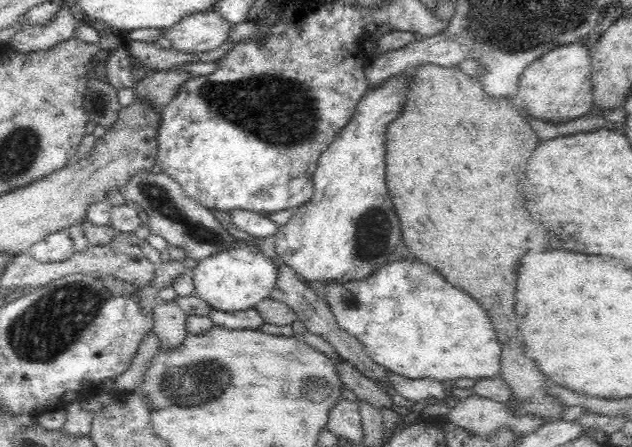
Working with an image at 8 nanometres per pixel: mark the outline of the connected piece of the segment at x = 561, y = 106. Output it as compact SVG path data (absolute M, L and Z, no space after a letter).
M580 42L564 45L537 60L534 60L520 76L518 82L517 92L514 97L510 98L510 101L520 110L542 120L544 123L565 124L571 122L574 118L580 118L580 116L587 115L593 106L593 86L591 83L591 46L590 52L580 46Z

